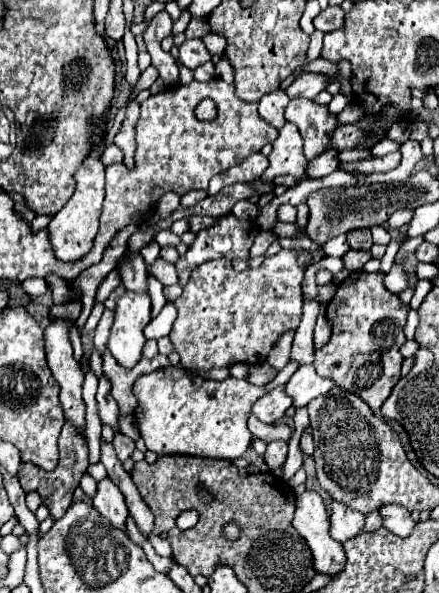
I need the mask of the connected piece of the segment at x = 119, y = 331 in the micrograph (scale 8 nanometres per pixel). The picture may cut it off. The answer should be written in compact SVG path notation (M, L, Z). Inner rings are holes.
M126 291L116 301L116 319L112 325L108 349L118 365L132 369L142 359L146 343L144 327L150 321L150 297Z

